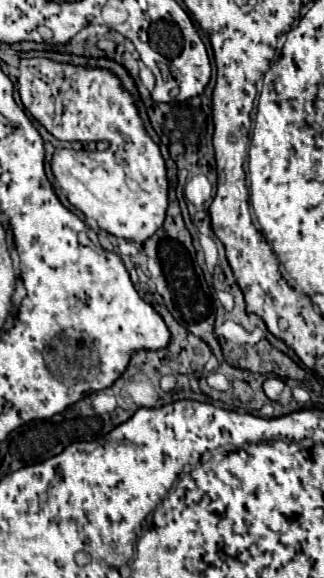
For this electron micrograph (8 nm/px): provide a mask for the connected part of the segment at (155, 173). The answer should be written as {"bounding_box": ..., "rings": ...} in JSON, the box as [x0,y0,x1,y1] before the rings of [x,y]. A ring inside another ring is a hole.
{"bounding_box":[18,58,168,242],"rings":[[[24,58],[20,62],[20,76],[18,76],[18,92],[22,98],[24,108],[58,140],[68,142],[98,142],[104,140],[110,148],[104,151],[87,150],[56,150],[52,156],[52,172],[56,182],[58,180],[96,180],[96,190],[64,190],[70,204],[84,212],[86,218],[94,218],[96,224],[114,234],[116,238],[144,242],[150,238],[166,218],[168,210],[168,178],[166,178],[166,164],[160,154],[158,144],[148,136],[144,122],[138,114],[134,96],[122,88],[120,78],[106,70],[106,68],[88,68],[88,66],[74,66],[64,62],[54,62],[50,58]]]}

